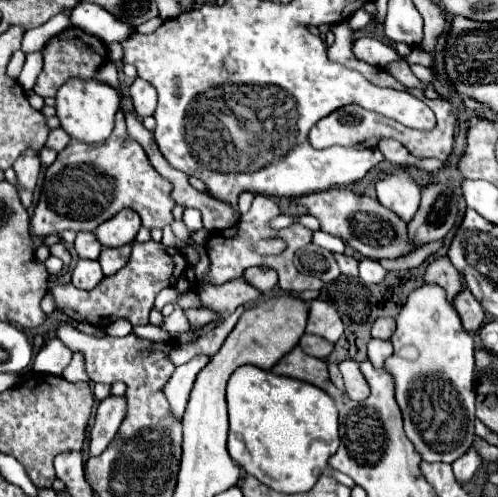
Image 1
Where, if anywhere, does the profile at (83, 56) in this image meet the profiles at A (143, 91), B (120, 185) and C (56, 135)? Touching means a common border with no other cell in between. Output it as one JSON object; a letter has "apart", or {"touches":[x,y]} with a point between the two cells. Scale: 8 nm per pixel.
{"A":"apart","B":"apart","C":"apart"}

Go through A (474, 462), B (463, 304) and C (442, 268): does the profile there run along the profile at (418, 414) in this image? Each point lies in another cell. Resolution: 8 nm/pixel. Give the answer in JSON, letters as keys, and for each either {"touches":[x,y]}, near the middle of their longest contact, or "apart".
{"A":{"touches":[461,454]},"B":{"touches":[460,320]},"C":{"touches":[443,289]}}

